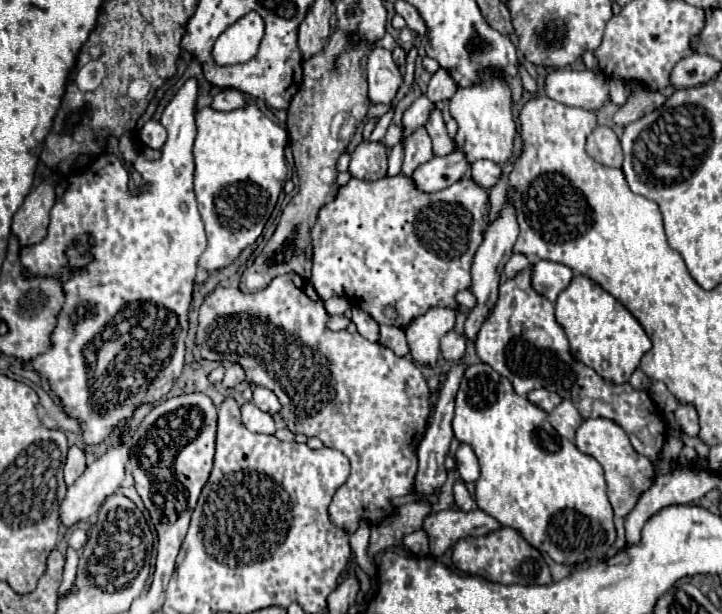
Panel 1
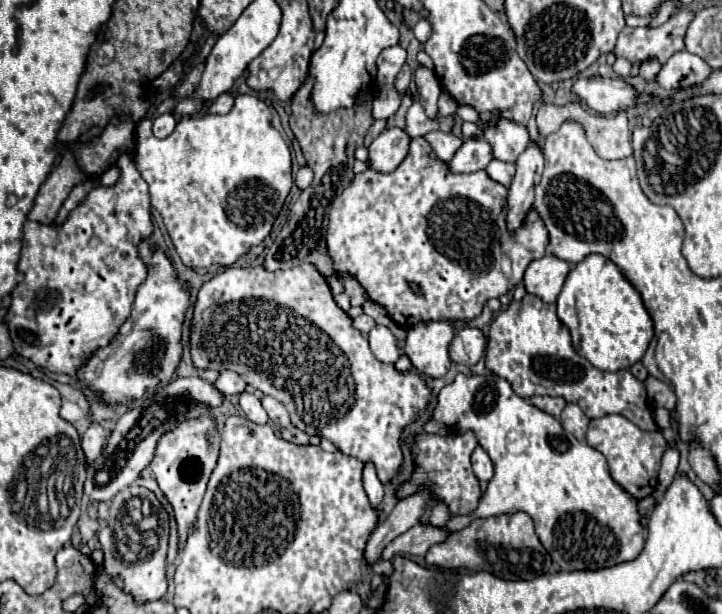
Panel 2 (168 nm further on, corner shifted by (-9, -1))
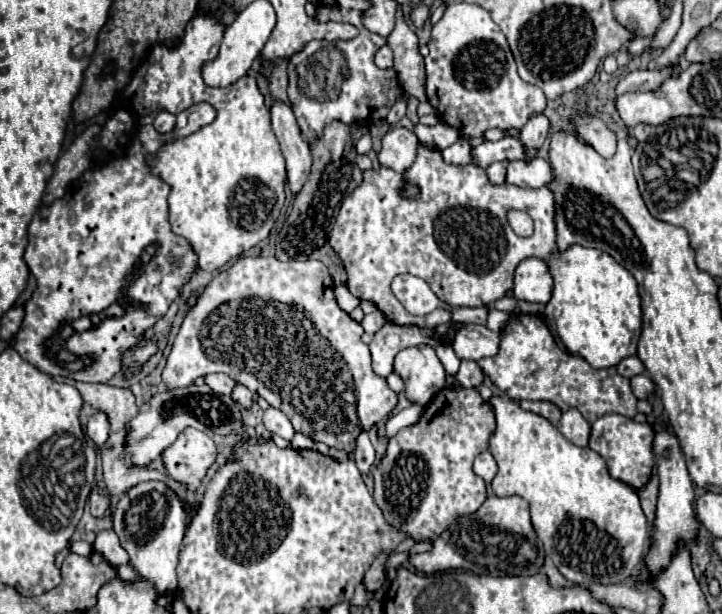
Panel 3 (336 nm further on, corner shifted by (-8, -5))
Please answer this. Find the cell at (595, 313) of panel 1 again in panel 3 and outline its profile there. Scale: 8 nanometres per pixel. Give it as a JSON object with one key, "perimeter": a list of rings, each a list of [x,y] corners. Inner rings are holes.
{"perimeter":[[[572,245],[566,253],[548,261],[554,277],[550,305],[554,307],[556,333],[574,355],[584,357],[594,369],[616,367],[622,359],[636,355],[642,331],[642,303],[636,279],[600,249]]]}

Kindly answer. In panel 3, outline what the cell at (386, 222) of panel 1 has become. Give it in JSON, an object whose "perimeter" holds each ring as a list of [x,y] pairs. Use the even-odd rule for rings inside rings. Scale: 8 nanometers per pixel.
{"perimeter":[[[420,145],[414,165],[404,173],[396,173],[386,167],[364,171],[362,185],[344,199],[338,211],[336,223],[330,231],[330,245],[344,263],[344,269],[348,273],[346,287],[354,297],[374,301],[390,323],[434,329],[438,325],[452,321],[452,307],[480,307],[480,305],[488,307],[496,299],[504,297],[514,285],[514,269],[518,267],[520,261],[528,257],[540,257],[540,259],[550,257],[550,253],[556,249],[554,197],[550,197],[550,189],[546,187],[522,189],[506,183],[496,185],[488,179],[484,169],[478,169],[472,163],[448,165],[442,161],[438,149]],[[404,183],[414,183],[418,187],[418,195],[402,197]],[[510,209],[526,211],[534,219],[532,237],[518,237],[512,231],[508,223]],[[400,273],[410,273],[420,279],[426,279],[434,295],[444,301],[444,307],[432,311],[426,317],[410,315],[390,289],[392,279]]]}

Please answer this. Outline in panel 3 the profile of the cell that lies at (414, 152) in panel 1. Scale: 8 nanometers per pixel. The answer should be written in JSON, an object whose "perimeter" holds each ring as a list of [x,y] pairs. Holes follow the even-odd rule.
{"perimeter":[[[460,137],[454,145],[442,149],[440,153],[442,153],[442,157],[444,157],[446,163],[452,163],[452,165],[466,165],[466,163],[470,163],[470,149],[472,149],[472,147]]]}

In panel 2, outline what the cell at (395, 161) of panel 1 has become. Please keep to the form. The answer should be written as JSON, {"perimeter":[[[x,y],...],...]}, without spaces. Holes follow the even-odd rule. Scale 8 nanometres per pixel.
{"perimeter":[[[415,101],[407,111],[407,133],[411,139],[427,135],[431,131],[451,131],[451,129],[453,129],[453,115],[429,119],[419,101]]]}

